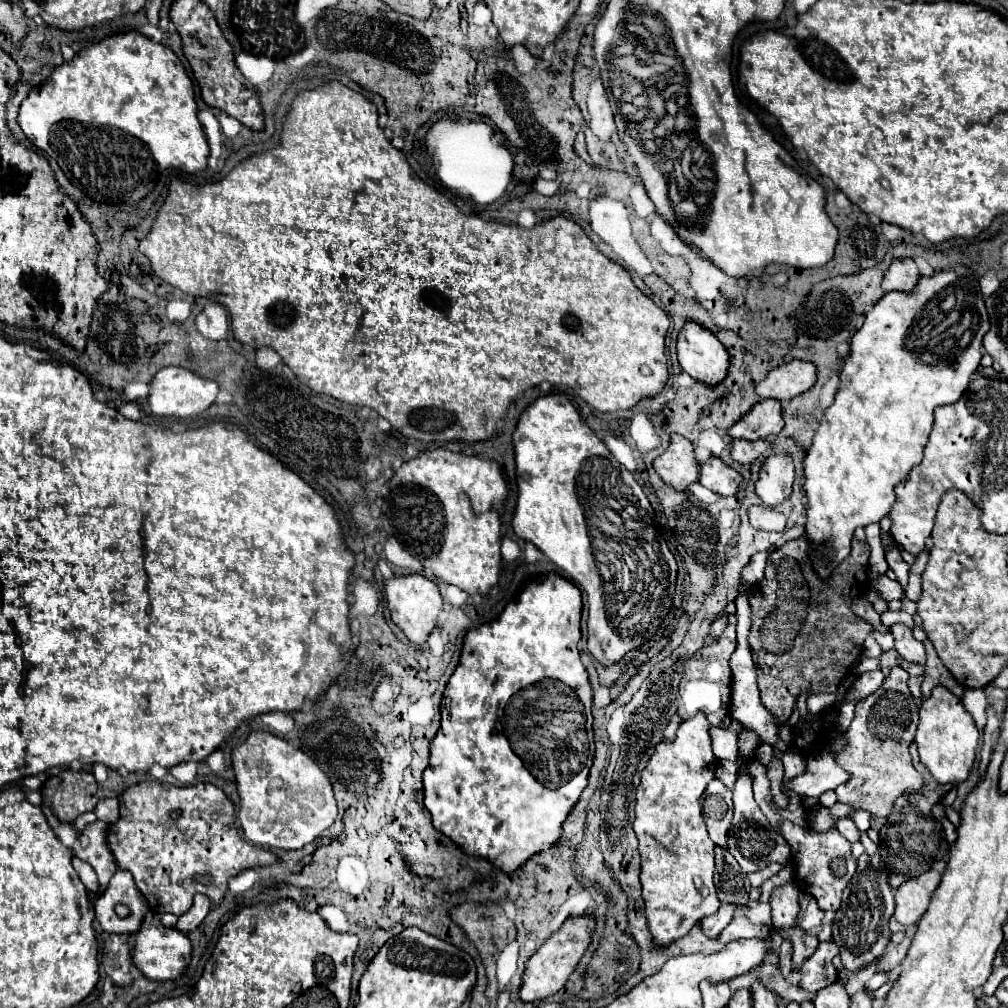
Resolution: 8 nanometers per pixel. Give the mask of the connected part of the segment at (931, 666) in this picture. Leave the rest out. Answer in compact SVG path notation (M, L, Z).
M926 639L924 642L926 656L928 656L928 660L926 660L926 674L924 674L924 684L922 684L922 696L920 698L914 700L914 703L917 705L917 708L928 699L928 694L932 692L932 688L934 686L946 686L952 694L956 694L956 696L962 696L962 692L964 692L964 688L956 682L956 678L946 670L946 666L940 662L940 658L938 658L938 654L929 639Z

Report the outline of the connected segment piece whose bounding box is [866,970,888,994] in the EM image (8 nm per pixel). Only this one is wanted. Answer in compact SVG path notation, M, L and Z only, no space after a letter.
M878 970L868 982L866 982L866 988L868 988L868 992L872 994L874 990L878 990L882 984L886 984L888 982L888 970Z

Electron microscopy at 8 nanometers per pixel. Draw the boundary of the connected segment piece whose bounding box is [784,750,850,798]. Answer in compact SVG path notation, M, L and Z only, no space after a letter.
M822 750L822 752L810 754L804 774L800 774L792 780L784 780L784 790L796 792L800 796L818 798L820 794L834 790L836 786L840 786L848 778L850 776L844 770L840 770L840 766L836 766L834 756Z

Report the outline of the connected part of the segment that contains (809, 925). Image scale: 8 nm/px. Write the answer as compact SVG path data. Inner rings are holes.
M808 892L800 894L800 916L798 916L798 924L804 930L816 930L824 920L824 912L818 908L816 898L812 898Z

